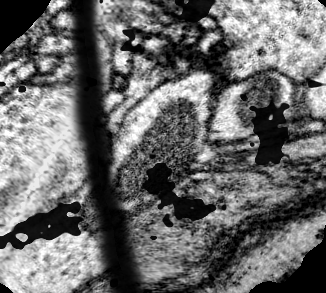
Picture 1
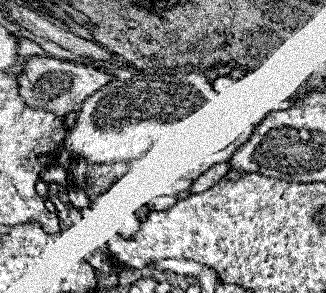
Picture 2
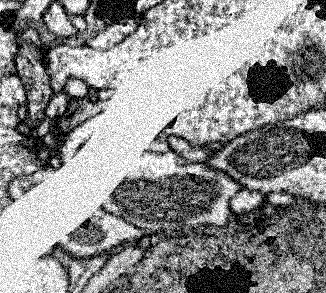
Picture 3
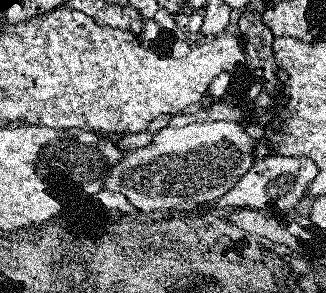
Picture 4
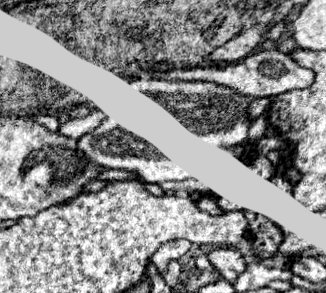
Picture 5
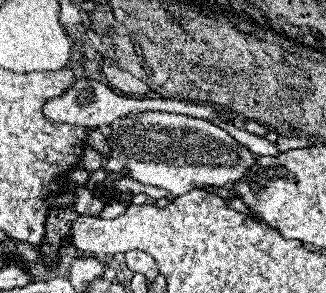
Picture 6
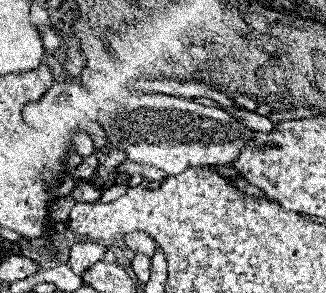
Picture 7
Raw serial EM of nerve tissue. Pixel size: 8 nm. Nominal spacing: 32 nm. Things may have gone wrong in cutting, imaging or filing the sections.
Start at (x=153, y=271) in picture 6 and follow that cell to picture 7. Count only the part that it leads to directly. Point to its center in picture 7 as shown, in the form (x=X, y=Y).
(x=137, y=241)

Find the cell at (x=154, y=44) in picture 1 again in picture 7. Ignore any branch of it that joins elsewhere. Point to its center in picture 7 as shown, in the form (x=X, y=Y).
(x=83, y=193)

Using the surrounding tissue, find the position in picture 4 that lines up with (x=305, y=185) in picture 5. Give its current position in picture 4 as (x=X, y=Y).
(x=289, y=66)

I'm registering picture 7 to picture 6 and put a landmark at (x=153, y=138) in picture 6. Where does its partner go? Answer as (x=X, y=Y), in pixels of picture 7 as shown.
(x=144, y=120)

